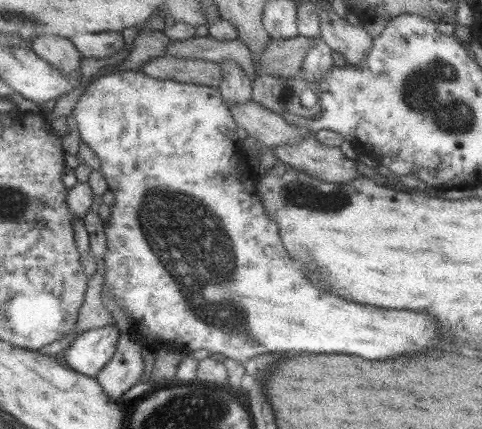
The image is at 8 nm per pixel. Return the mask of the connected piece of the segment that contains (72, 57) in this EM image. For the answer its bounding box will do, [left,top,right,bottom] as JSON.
[29,35,81,75]

